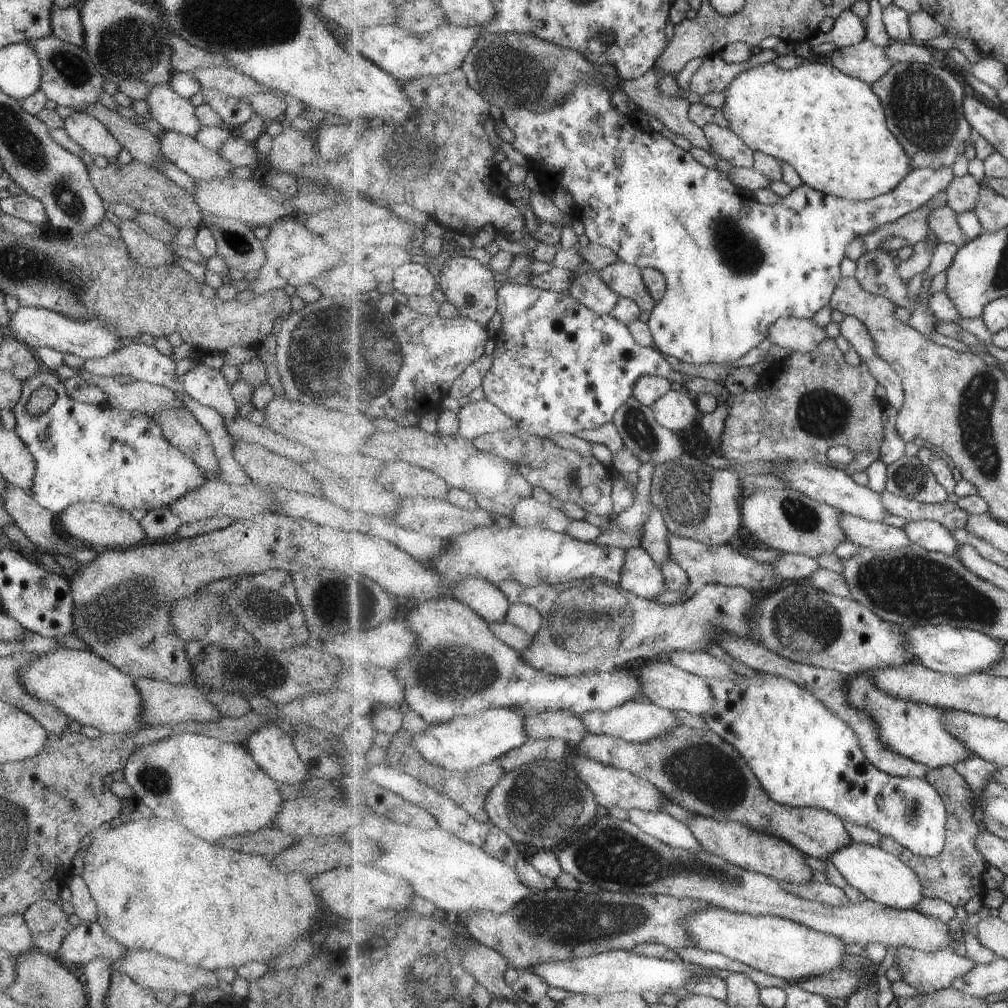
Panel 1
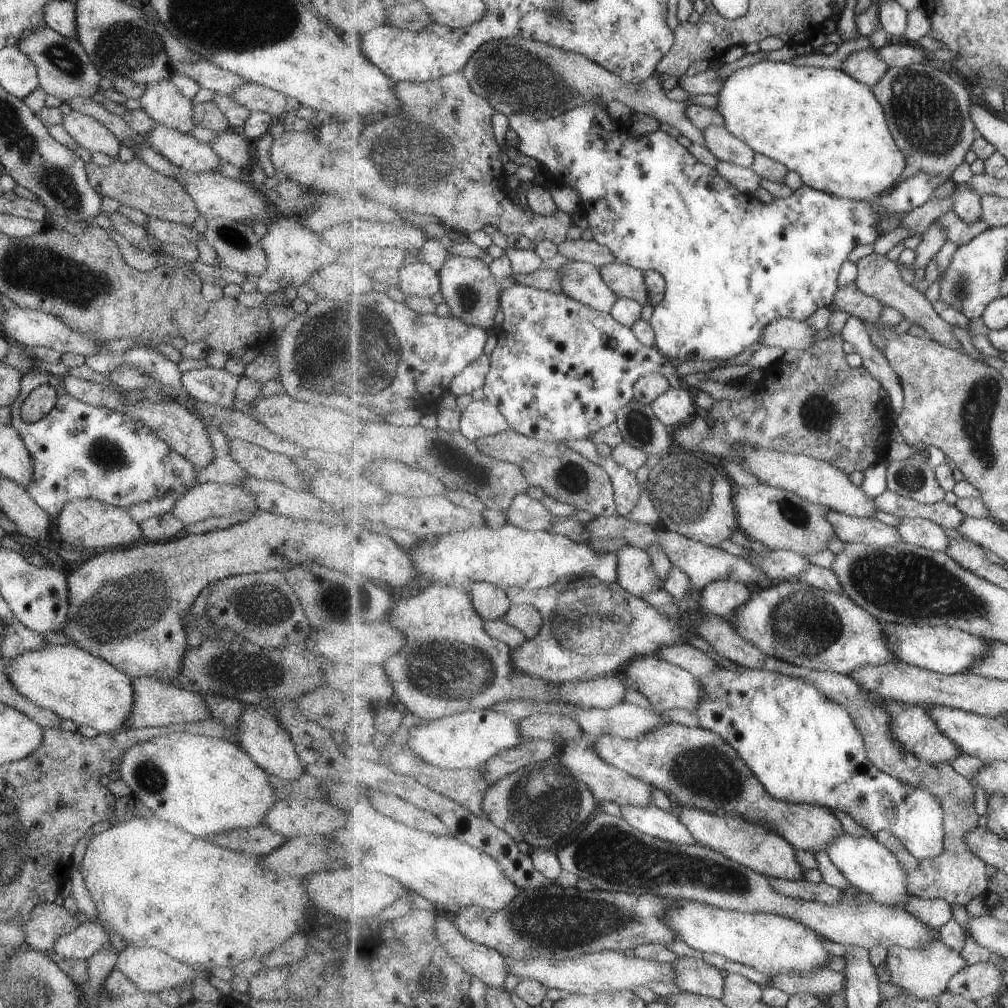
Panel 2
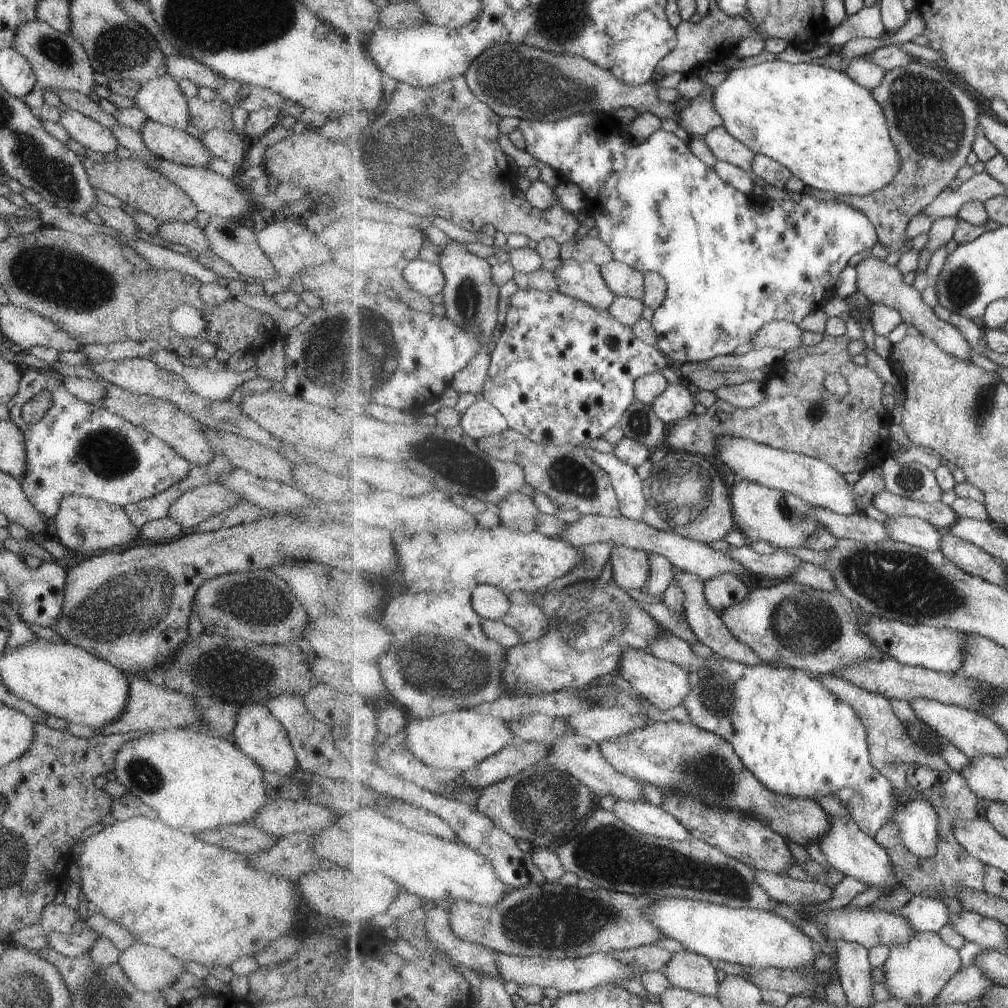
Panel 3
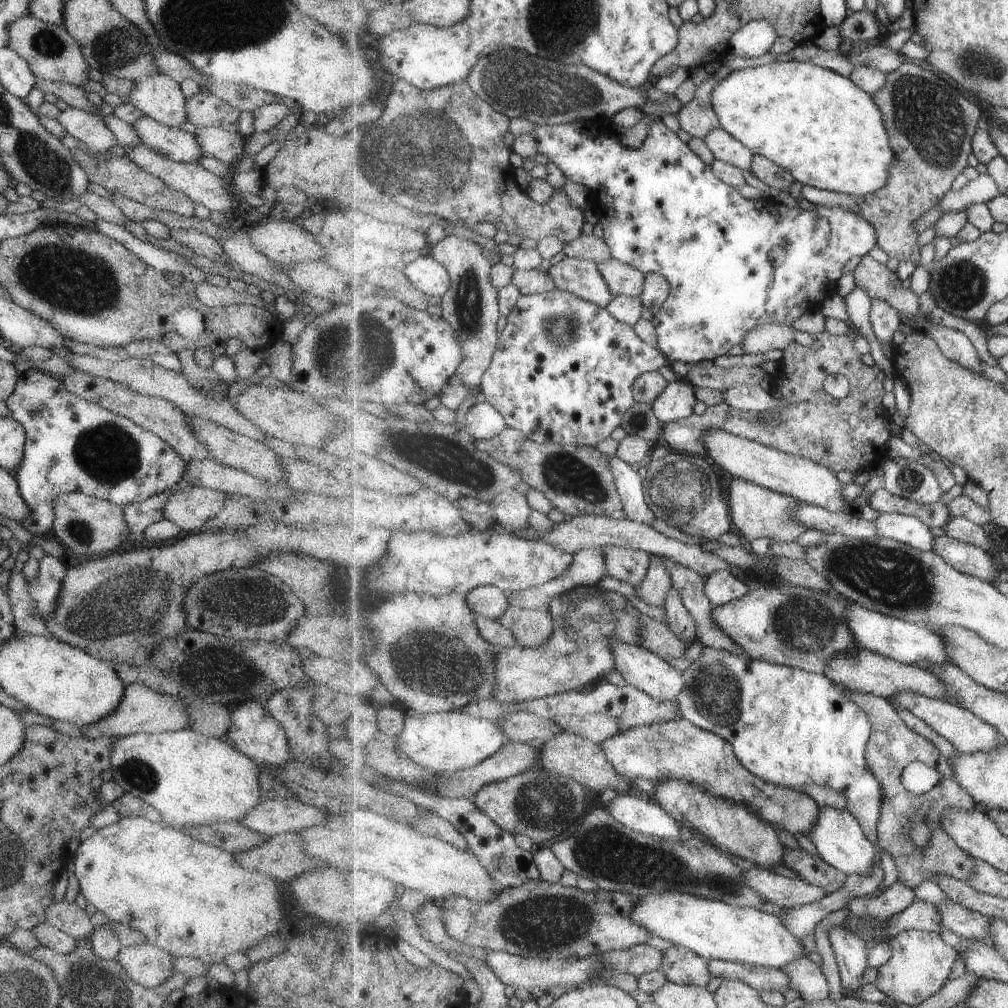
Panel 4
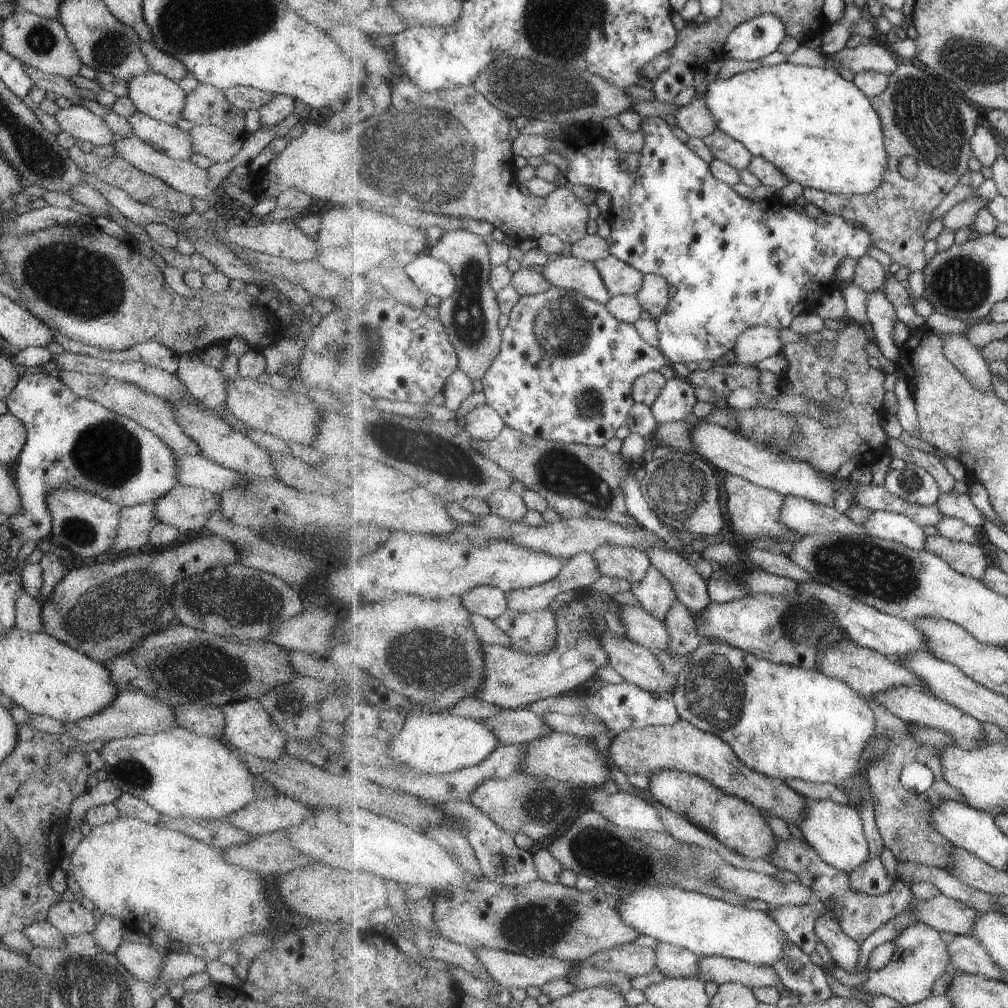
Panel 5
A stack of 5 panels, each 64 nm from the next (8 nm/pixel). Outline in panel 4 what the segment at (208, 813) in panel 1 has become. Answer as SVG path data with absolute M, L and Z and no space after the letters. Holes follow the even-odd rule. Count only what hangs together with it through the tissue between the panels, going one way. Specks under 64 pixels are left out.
M188 728L119 737L109 750L112 782L155 808L161 822L175 829L239 822L261 802L260 768L225 738L205 737Z

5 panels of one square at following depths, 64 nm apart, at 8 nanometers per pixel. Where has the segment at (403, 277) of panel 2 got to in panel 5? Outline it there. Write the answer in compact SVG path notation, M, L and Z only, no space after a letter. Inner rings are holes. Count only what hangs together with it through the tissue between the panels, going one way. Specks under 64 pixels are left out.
M426 252L405 267L406 274L424 294L443 300L456 292L451 266Z

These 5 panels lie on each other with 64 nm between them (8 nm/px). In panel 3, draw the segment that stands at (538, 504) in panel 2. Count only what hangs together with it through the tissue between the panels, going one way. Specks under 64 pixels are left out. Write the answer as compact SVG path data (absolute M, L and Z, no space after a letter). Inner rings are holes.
M521 492L507 495L495 510L500 524L524 533L536 530L536 518L541 513L533 497Z

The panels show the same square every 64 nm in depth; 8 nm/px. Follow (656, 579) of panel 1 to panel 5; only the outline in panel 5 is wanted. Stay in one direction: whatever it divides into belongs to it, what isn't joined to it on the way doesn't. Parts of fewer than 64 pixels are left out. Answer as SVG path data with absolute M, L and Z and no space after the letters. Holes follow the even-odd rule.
M605 545L593 552L602 575L625 579L631 584L640 583L652 568L647 552L633 547Z

